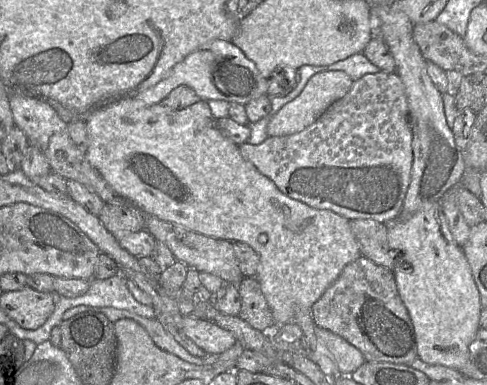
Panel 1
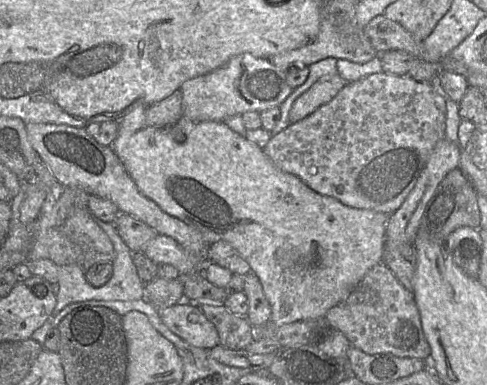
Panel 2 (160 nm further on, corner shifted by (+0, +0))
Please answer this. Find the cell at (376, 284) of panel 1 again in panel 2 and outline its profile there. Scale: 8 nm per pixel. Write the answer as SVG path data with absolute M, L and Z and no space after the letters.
M382 262L365 274L344 301L330 308L324 320L329 328L342 332L352 346L367 354L392 354L429 360L431 348L423 333L413 293Z

